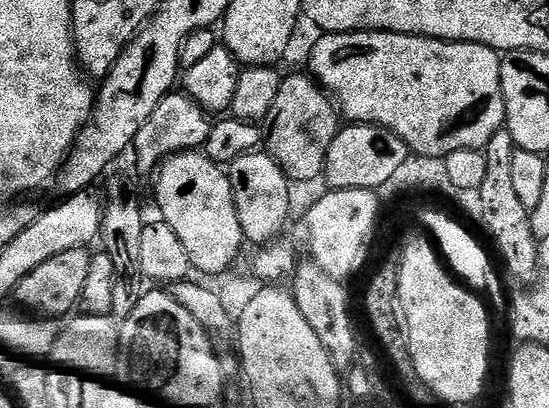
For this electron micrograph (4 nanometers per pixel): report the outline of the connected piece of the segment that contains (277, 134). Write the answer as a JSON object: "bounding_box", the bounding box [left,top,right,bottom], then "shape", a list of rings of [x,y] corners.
{"bounding_box":[265,73,341,183],"shape":[[[288,73],[265,119],[265,150],[292,183],[311,182],[326,171],[329,144],[340,129],[341,115],[331,95],[310,73]]]}

